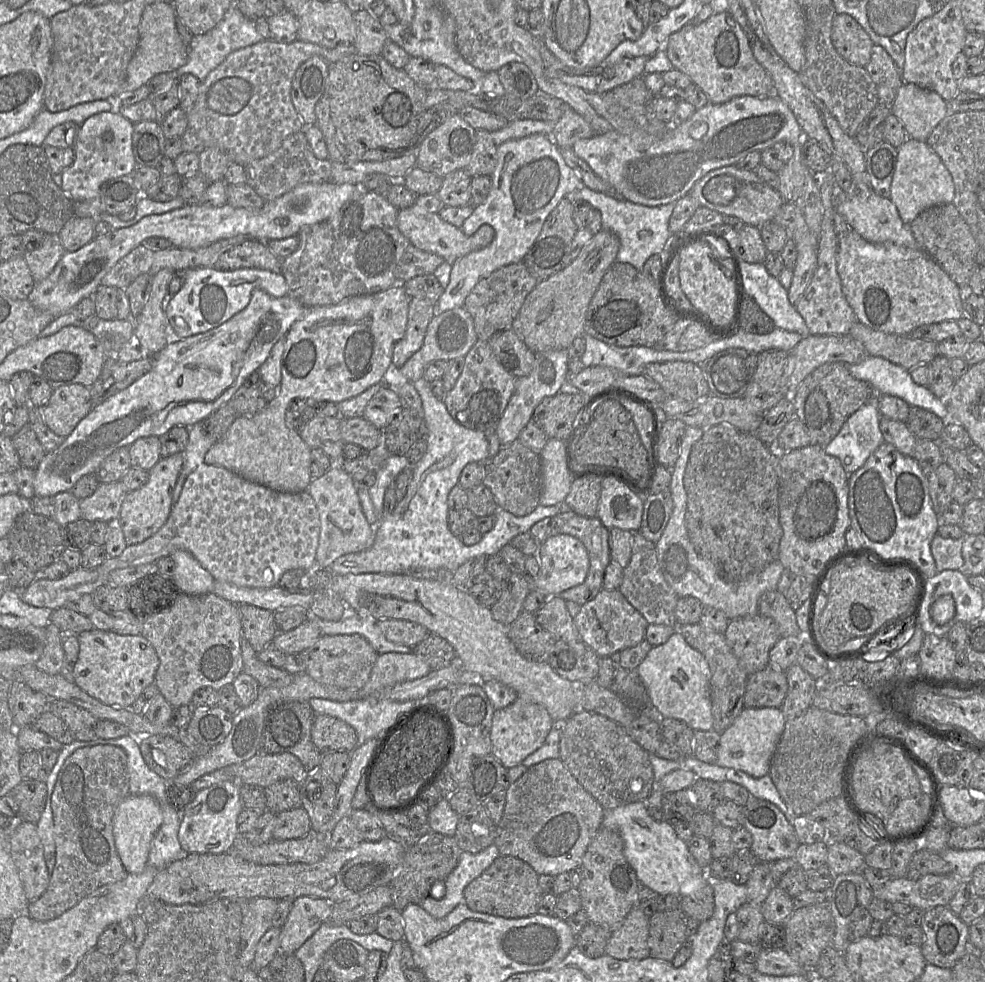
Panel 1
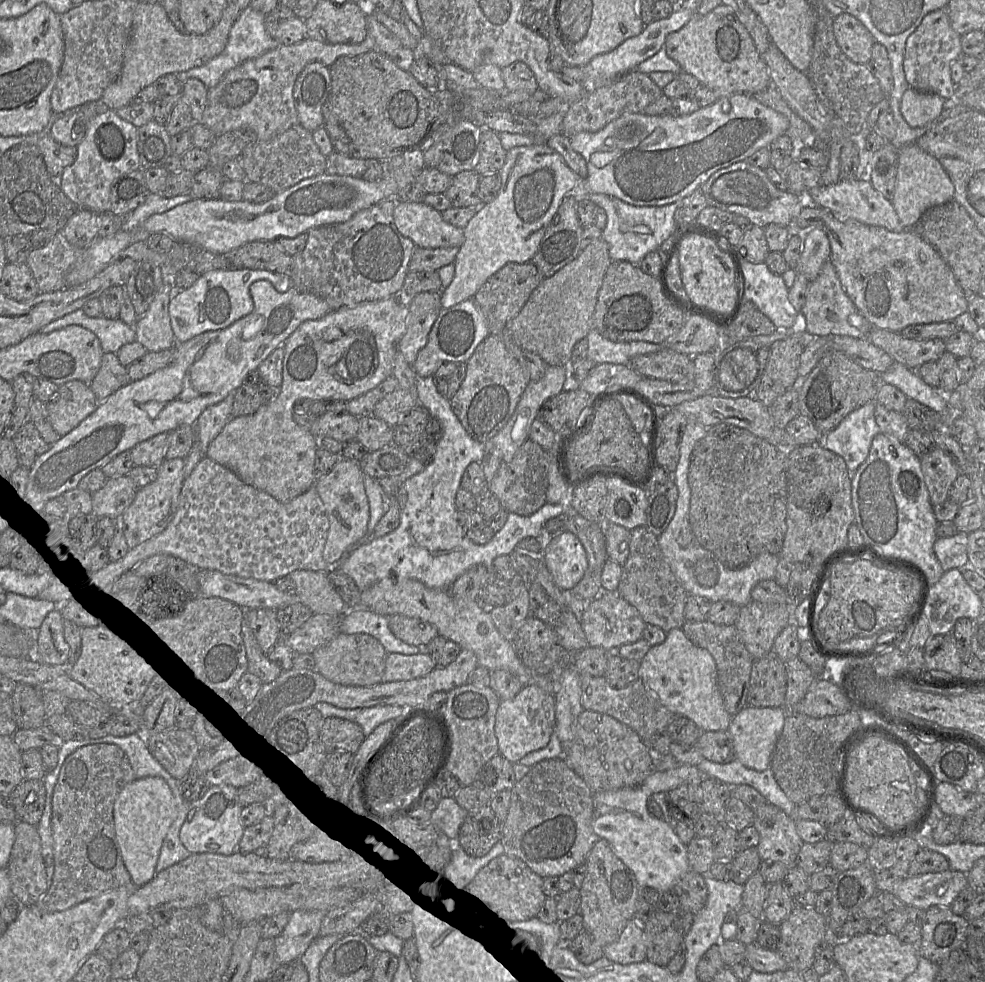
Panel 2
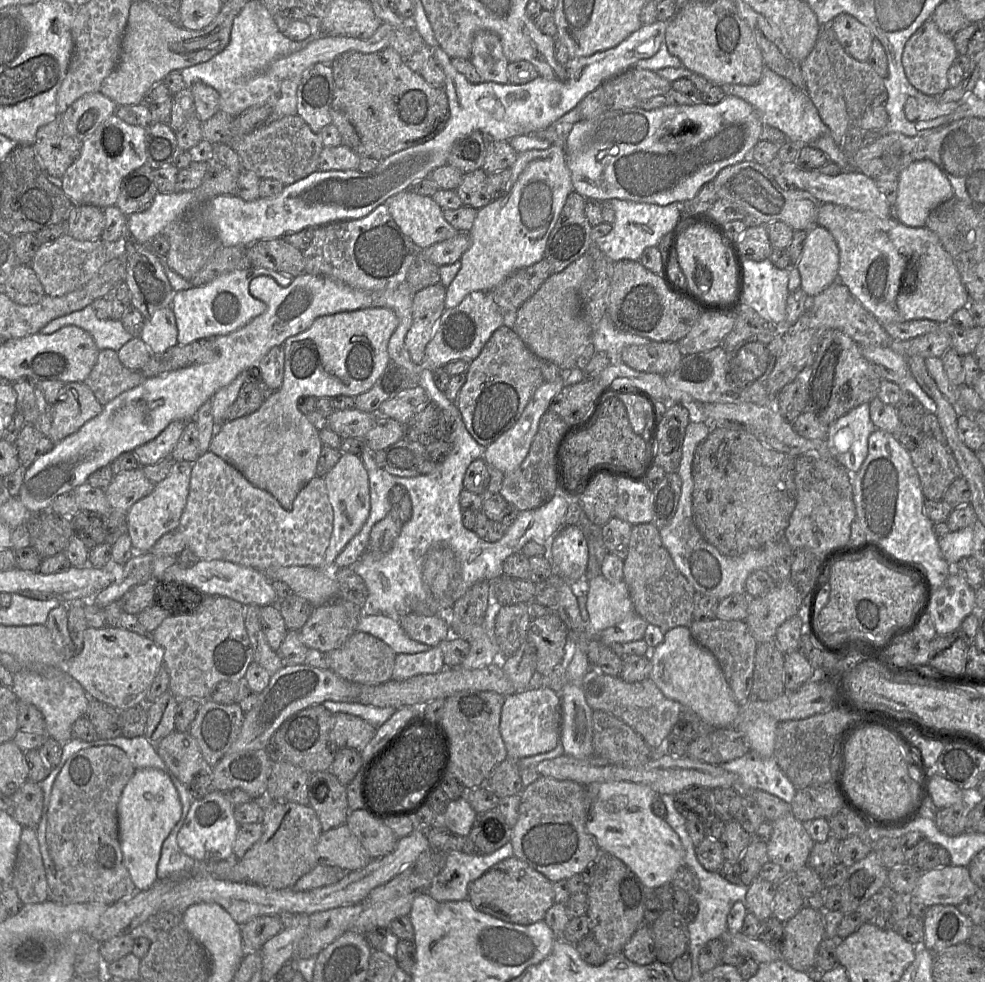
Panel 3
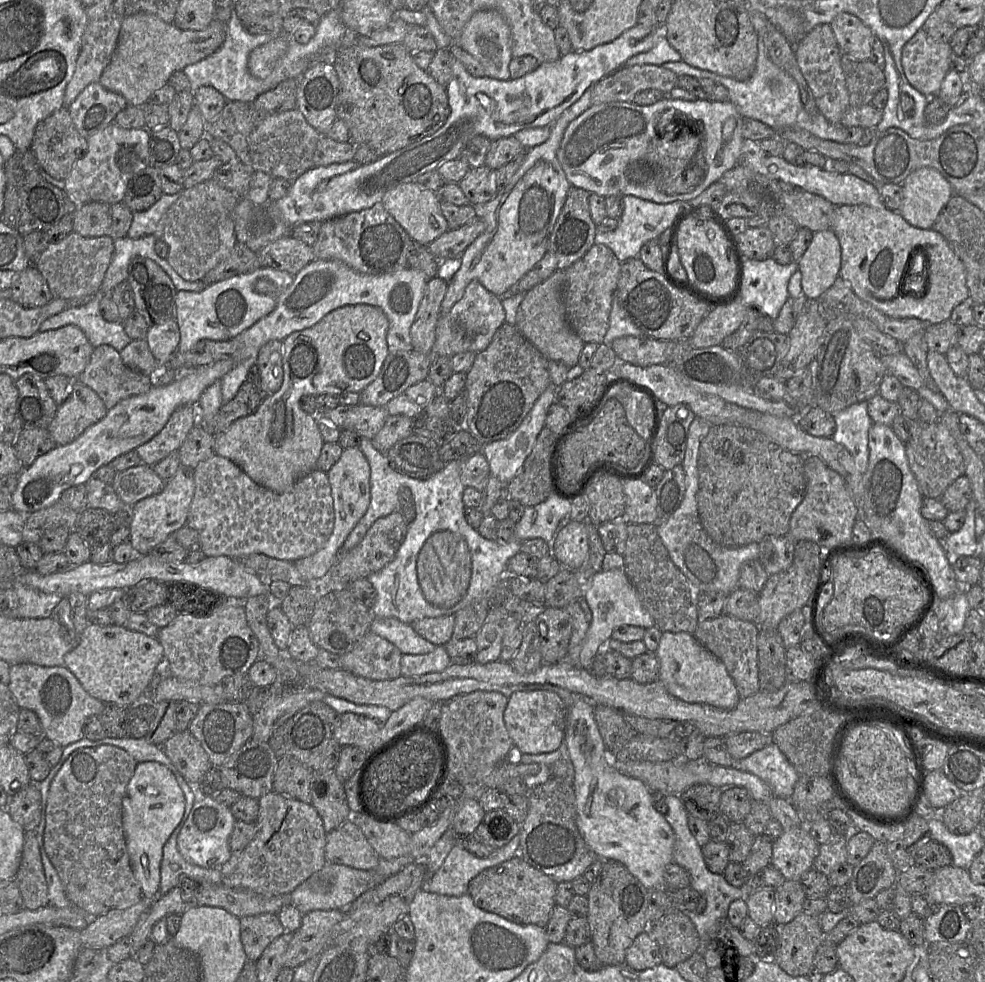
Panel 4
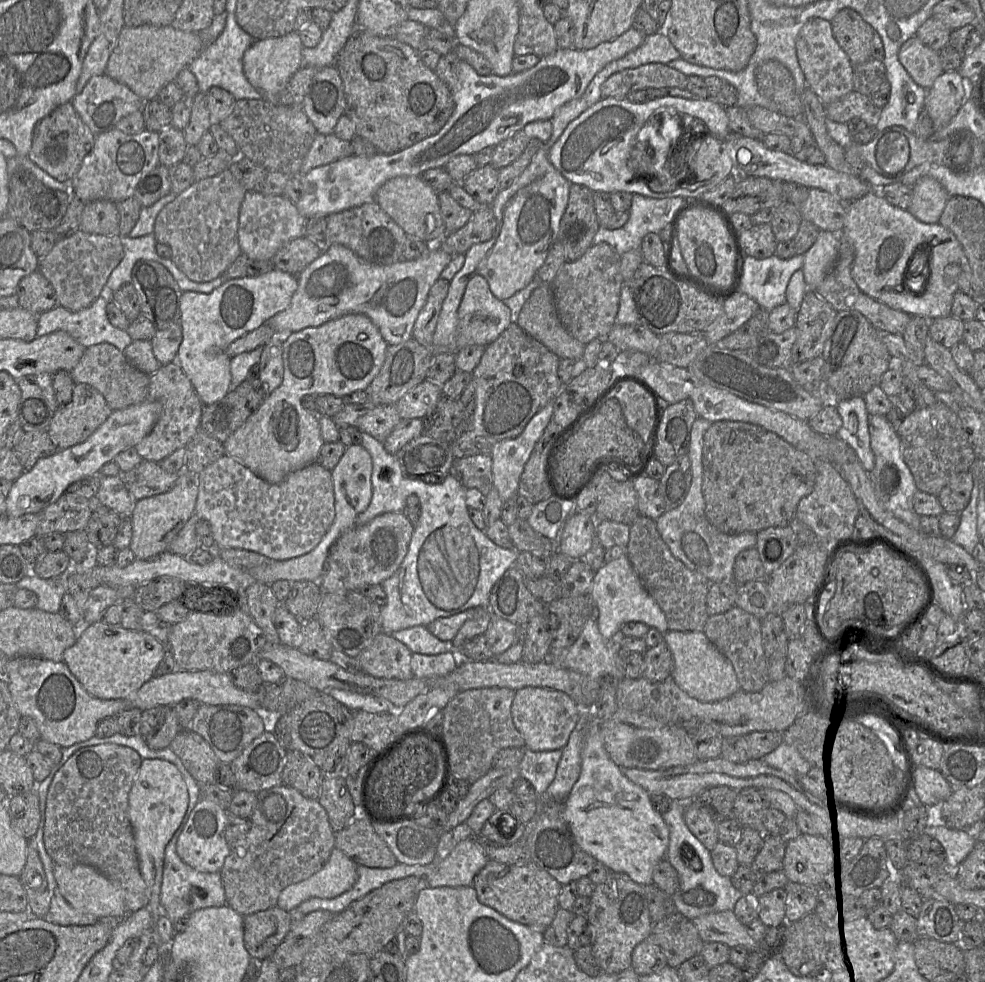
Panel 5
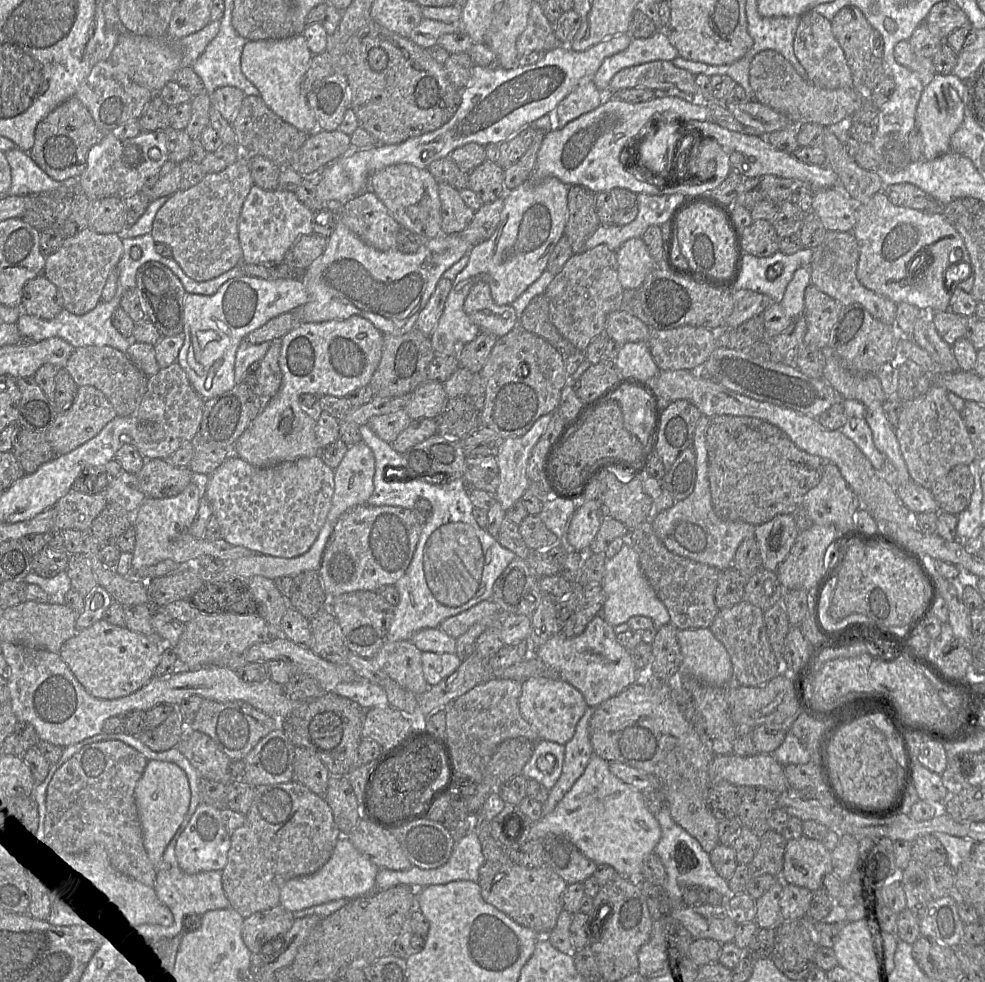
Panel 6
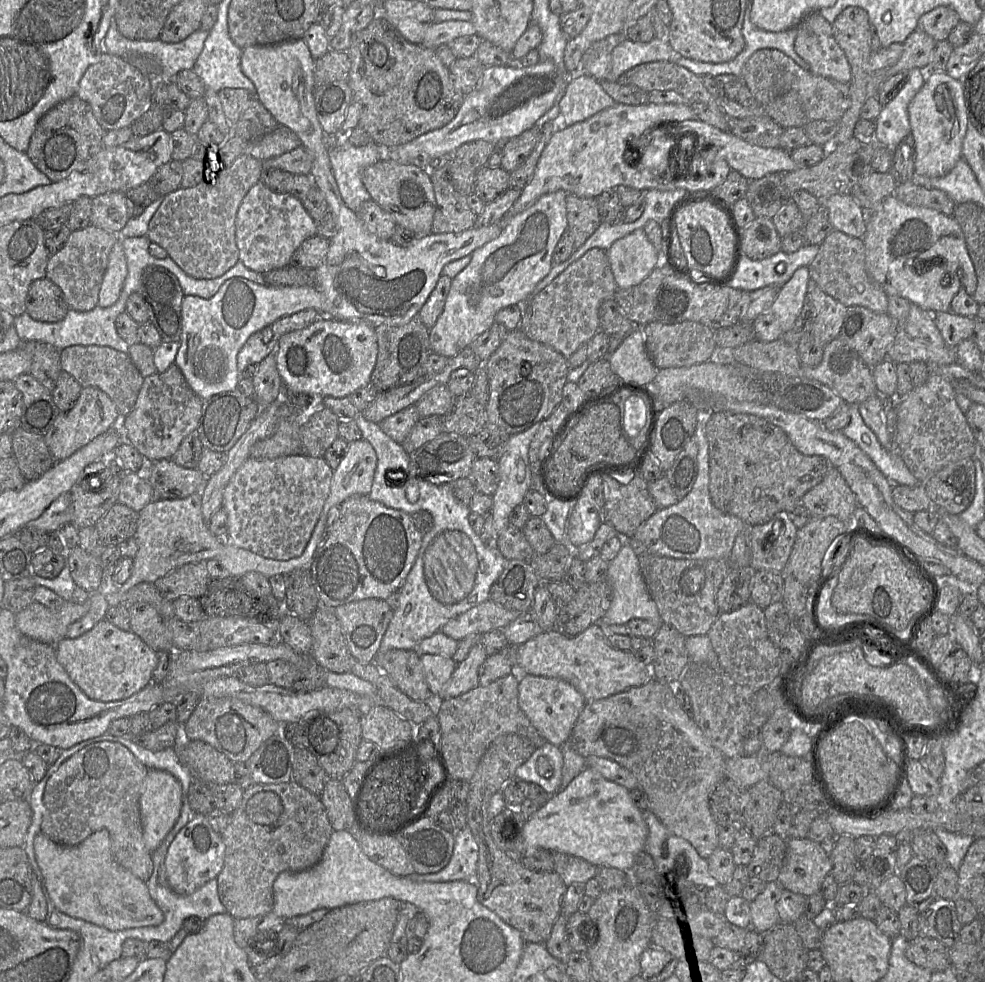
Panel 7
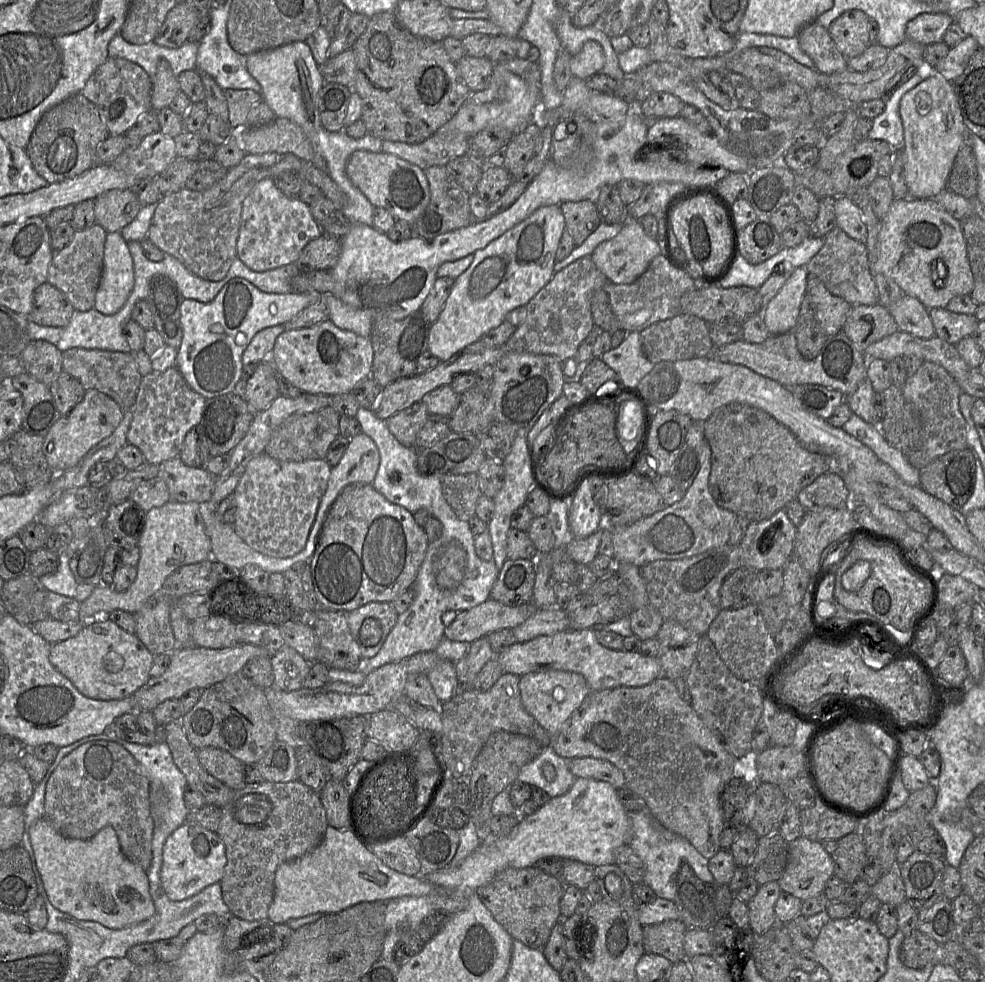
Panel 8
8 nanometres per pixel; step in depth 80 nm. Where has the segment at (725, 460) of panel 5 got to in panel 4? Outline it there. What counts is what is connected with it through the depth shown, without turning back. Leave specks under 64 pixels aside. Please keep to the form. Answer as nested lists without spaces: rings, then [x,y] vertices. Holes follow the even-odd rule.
[[[712,424],[700,443],[697,461],[696,500],[699,518],[707,534],[717,544],[728,548],[759,543],[765,536],[788,535],[791,515],[805,494],[804,458],[755,429],[738,424]]]

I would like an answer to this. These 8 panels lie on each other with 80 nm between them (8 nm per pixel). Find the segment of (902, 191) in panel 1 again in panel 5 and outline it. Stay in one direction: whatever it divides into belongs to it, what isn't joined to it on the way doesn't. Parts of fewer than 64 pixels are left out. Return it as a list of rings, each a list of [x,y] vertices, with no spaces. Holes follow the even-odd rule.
[[[925,176],[912,186],[912,199],[907,210],[923,223],[938,223],[948,199],[948,193],[939,182]]]

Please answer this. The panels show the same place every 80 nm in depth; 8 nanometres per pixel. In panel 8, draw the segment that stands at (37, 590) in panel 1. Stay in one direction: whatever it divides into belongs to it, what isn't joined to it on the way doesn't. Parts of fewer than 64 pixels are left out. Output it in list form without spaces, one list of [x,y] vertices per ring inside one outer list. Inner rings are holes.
[[[264,452],[250,460],[233,492],[237,507],[233,524],[236,533],[251,548],[267,556],[288,558],[299,553],[306,545],[318,507],[327,489],[331,468],[326,459],[282,462]]]

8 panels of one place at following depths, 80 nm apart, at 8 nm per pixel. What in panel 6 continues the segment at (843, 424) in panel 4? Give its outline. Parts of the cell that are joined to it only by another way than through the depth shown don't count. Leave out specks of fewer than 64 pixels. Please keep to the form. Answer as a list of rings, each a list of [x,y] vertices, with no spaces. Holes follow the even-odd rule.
[[[851,399],[842,400],[842,404],[846,422],[841,432],[855,443],[876,471],[884,472],[886,459],[874,445],[872,431],[865,419],[866,407],[861,402]]]

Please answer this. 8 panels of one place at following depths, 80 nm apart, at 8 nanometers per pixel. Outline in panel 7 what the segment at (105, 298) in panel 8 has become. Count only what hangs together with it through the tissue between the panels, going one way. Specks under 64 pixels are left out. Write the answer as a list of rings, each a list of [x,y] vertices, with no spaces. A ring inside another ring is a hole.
[[[120,238],[108,257],[108,265],[99,292],[98,306],[112,306],[119,298],[128,273],[126,256]]]

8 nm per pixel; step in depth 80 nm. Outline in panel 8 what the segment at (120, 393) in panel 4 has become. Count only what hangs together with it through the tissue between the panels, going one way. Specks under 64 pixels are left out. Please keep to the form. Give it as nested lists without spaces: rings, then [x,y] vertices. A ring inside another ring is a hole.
[[[70,348],[63,352],[63,371],[78,379],[85,390],[96,389],[108,395],[123,411],[132,410],[143,379],[132,352]]]

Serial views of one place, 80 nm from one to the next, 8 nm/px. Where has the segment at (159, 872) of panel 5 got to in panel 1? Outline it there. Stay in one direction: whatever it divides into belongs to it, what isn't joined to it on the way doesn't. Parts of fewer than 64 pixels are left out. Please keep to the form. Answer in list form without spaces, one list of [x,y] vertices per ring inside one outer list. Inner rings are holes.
[[[148,794],[128,795],[117,806],[113,816],[115,846],[129,874],[144,871],[148,863],[151,842],[163,822],[163,813],[158,801]]]

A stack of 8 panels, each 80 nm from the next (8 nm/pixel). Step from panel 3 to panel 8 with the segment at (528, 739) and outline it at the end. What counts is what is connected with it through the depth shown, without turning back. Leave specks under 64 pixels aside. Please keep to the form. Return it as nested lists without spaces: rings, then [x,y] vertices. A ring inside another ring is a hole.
[[[541,670],[520,676],[521,700],[526,711],[549,733],[556,736],[569,718],[592,692],[586,679],[579,673],[564,670]]]

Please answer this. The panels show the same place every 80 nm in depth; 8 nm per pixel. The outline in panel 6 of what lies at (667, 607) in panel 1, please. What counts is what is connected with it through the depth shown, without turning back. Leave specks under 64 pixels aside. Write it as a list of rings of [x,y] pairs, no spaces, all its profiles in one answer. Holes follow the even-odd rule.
[[[650,521],[630,530],[627,541],[638,555],[641,571],[666,607],[670,623],[677,630],[709,628],[719,611],[714,595],[720,570],[670,552],[655,535]]]

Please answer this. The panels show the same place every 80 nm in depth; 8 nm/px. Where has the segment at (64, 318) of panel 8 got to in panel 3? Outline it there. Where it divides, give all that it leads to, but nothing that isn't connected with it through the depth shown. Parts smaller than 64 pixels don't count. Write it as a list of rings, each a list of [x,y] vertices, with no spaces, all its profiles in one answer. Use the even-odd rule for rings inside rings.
[[[26,264],[15,266],[4,283],[4,293],[20,305],[36,304],[46,295],[37,274]]]

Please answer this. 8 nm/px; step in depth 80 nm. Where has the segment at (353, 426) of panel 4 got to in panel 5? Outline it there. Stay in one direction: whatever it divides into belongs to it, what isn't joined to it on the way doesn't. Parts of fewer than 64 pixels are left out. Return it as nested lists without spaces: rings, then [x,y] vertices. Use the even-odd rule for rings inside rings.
[[[380,405],[361,416],[355,426],[360,432],[367,433],[383,443],[400,420],[395,405]]]

